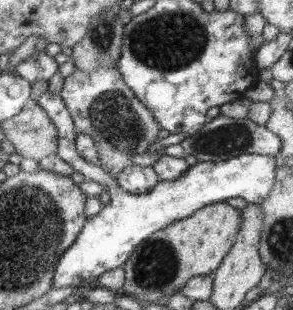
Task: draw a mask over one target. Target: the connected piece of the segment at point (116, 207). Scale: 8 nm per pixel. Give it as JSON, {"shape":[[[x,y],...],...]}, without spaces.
{"shape":[[[44,92],[44,94],[38,98],[37,104],[56,125],[58,132],[57,153],[60,159],[70,164],[76,173],[84,175],[86,181],[96,181],[100,183],[100,185],[107,186],[105,192],[109,196],[108,204],[103,205],[98,216],[87,218],[74,244],[71,244],[70,248],[67,248],[66,252],[58,259],[53,274],[53,286],[56,288],[76,286],[76,284],[85,281],[91,285],[92,282],[95,281],[98,276],[102,276],[104,272],[123,266],[134,252],[134,249],[141,242],[144,242],[144,240],[152,236],[155,232],[162,230],[162,228],[174,224],[177,220],[192,216],[196,211],[202,209],[202,207],[217,203],[218,201],[224,202],[224,200],[228,200],[228,198],[242,197],[247,203],[259,205],[262,201],[266,200],[266,197],[270,194],[274,186],[275,170],[277,169],[274,157],[261,156],[261,154],[240,154],[240,156],[234,156],[234,158],[220,160],[219,162],[198,161],[195,166],[190,166],[186,170],[186,173],[176,178],[176,180],[161,181],[159,184],[154,185],[149,191],[140,193],[139,195],[128,192],[116,183],[115,177],[103,171],[102,168],[94,167],[76,150],[75,124],[62,99],[61,93]]]}

